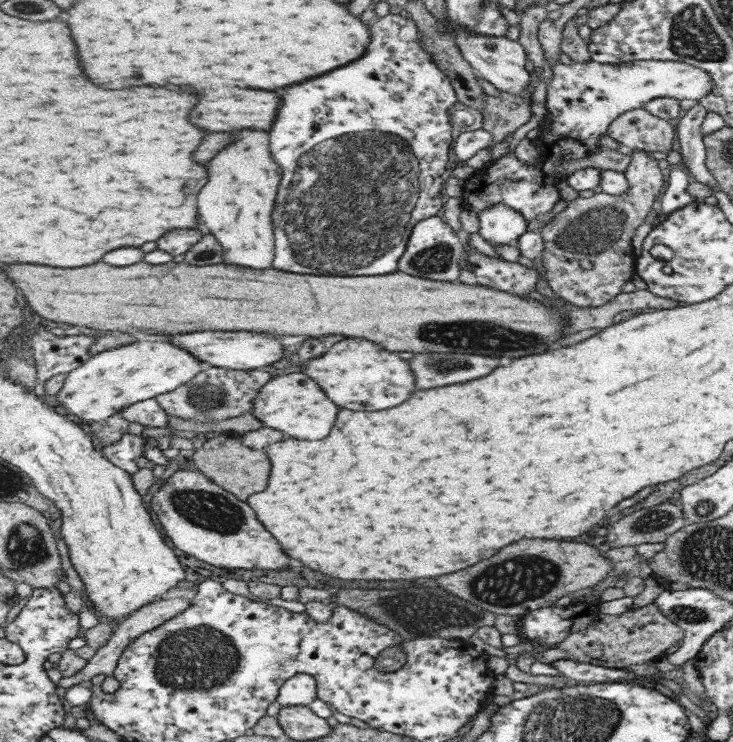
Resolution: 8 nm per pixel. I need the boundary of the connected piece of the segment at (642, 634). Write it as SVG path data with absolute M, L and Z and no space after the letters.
M652 602L640 608L629 609L620 615L602 613L593 626L571 633L556 648L564 650L569 660L605 668L624 669L633 664L658 659L661 652L665 652L669 646L683 638L684 632L681 632L681 629L682 627L671 622Z

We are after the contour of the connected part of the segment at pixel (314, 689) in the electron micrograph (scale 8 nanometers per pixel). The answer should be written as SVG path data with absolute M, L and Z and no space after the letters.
M297 674L283 684L278 702L283 707L307 706L318 698L318 683L311 674Z

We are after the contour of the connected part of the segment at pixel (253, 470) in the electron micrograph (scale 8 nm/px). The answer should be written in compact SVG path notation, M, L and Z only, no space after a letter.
M221 432L212 439L198 443L192 455L193 465L197 471L202 471L211 481L215 481L237 498L248 501L252 494L263 492L269 486L271 460L265 450L253 450L243 444L242 438L228 432Z

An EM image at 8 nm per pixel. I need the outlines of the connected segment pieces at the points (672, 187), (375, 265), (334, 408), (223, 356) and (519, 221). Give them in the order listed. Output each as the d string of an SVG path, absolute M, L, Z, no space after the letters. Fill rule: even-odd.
M671 167L666 181L667 188L659 199L659 210L663 215L669 215L693 202L693 196L687 193L687 186L692 180L685 169Z
M388 14L378 17L369 23L371 33L371 48L367 54L349 66L341 66L331 74L321 78L313 78L311 82L303 82L299 86L291 86L287 94L283 94L283 110L279 112L279 122L271 129L270 149L274 159L282 166L282 184L279 187L276 208L274 211L276 254L275 268L299 274L317 274L319 276L352 276L372 277L385 276L399 270L399 261L410 244L411 234L414 233L418 222L426 221L441 215L445 206L444 196L445 177L449 165L449 148L452 147L454 126L449 122L447 110L459 101L455 93L450 75L439 68L434 62L430 50L422 46L422 38L417 23L412 18L403 18L398 14ZM293 252L305 252L305 256L317 258L293 258Z
M300 372L273 377L254 400L252 414L265 427L280 430L299 440L323 440L335 426L339 406L327 398L321 386L310 376Z
M200 331L185 335L171 335L171 343L185 346L186 350L192 352L199 360L208 362L210 366L235 370L255 370L269 366L281 360L285 352L285 346L279 342L279 338L245 331Z
M503 205L483 210L479 220L479 234L491 246L515 245L529 230L523 214Z

